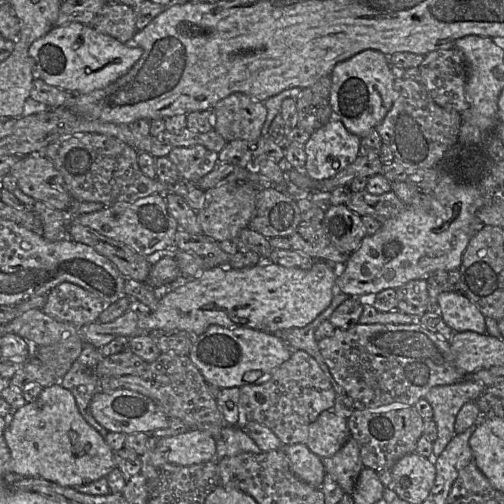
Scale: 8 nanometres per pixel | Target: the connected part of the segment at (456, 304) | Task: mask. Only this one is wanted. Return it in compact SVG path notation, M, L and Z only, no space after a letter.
M441 292L438 295L438 312L455 333L487 333L486 317L466 296L454 292Z

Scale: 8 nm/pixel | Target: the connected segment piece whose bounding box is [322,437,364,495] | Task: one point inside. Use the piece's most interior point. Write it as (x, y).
(345, 466)

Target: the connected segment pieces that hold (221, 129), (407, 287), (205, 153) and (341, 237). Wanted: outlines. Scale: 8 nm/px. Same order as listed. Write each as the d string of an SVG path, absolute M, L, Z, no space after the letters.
M233 93L212 108L213 130L227 142L245 140L255 144L262 136L267 117L263 102L244 93Z
M425 279L412 280L395 290L397 297L396 311L420 317L430 310Z
M204 146L176 147L167 156L176 166L180 179L197 183L219 162L218 153Z
M345 204L331 205L324 215L322 225L327 237L337 250L349 256L367 235L361 216Z

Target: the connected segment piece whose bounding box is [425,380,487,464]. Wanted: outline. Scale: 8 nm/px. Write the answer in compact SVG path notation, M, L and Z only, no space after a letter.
M464 380L455 384L435 386L428 391L425 399L433 409L433 421L438 431L432 454L428 457L433 464L456 435L454 424L461 408L466 403L475 402L486 388L481 381Z

